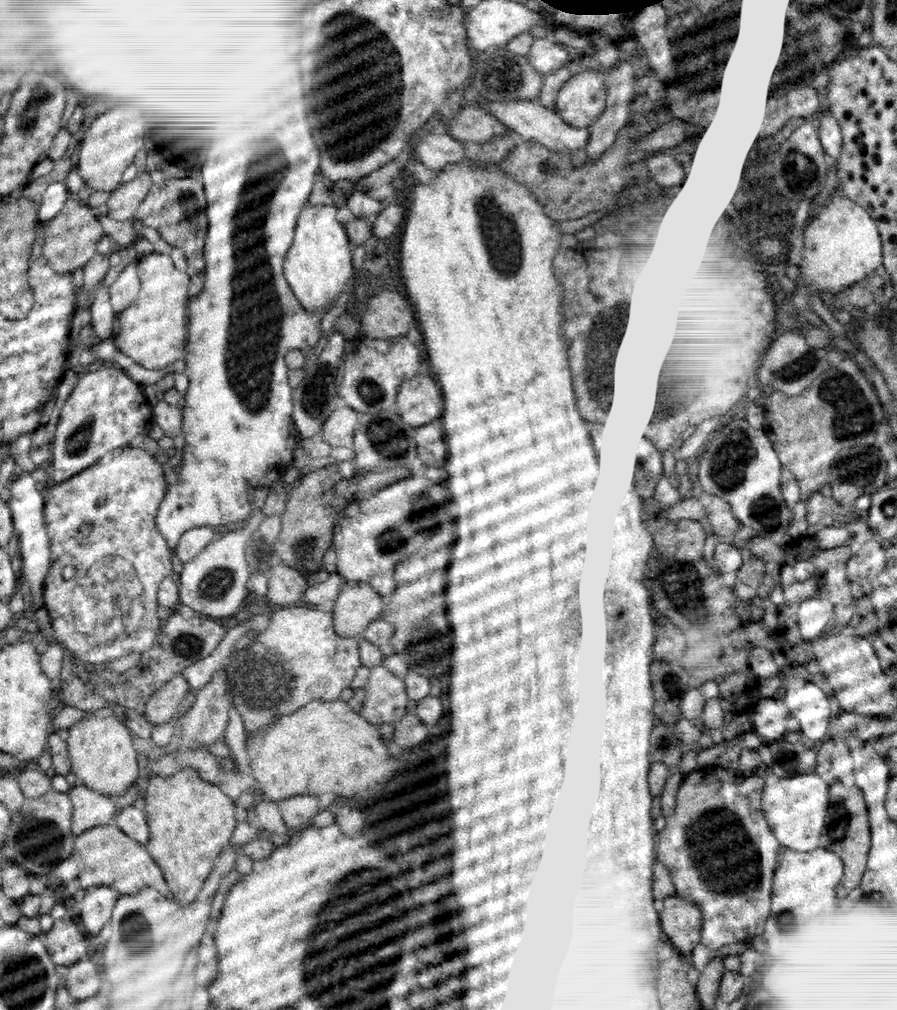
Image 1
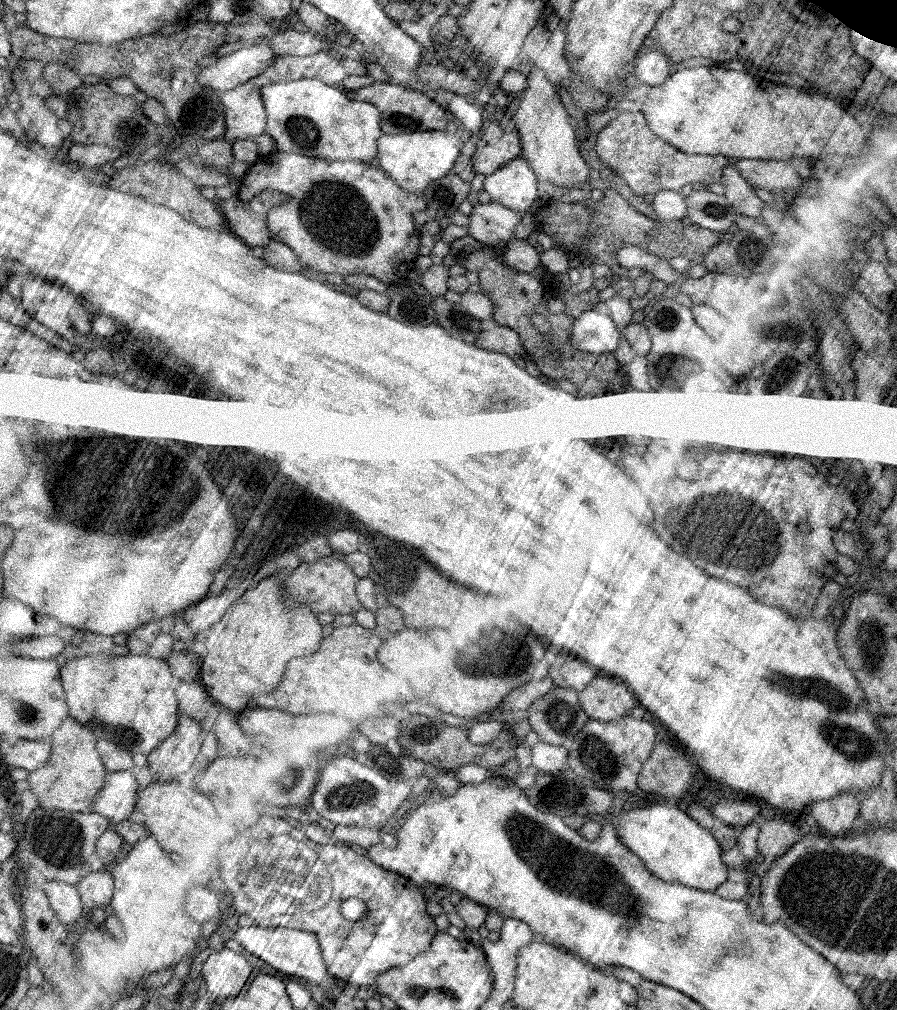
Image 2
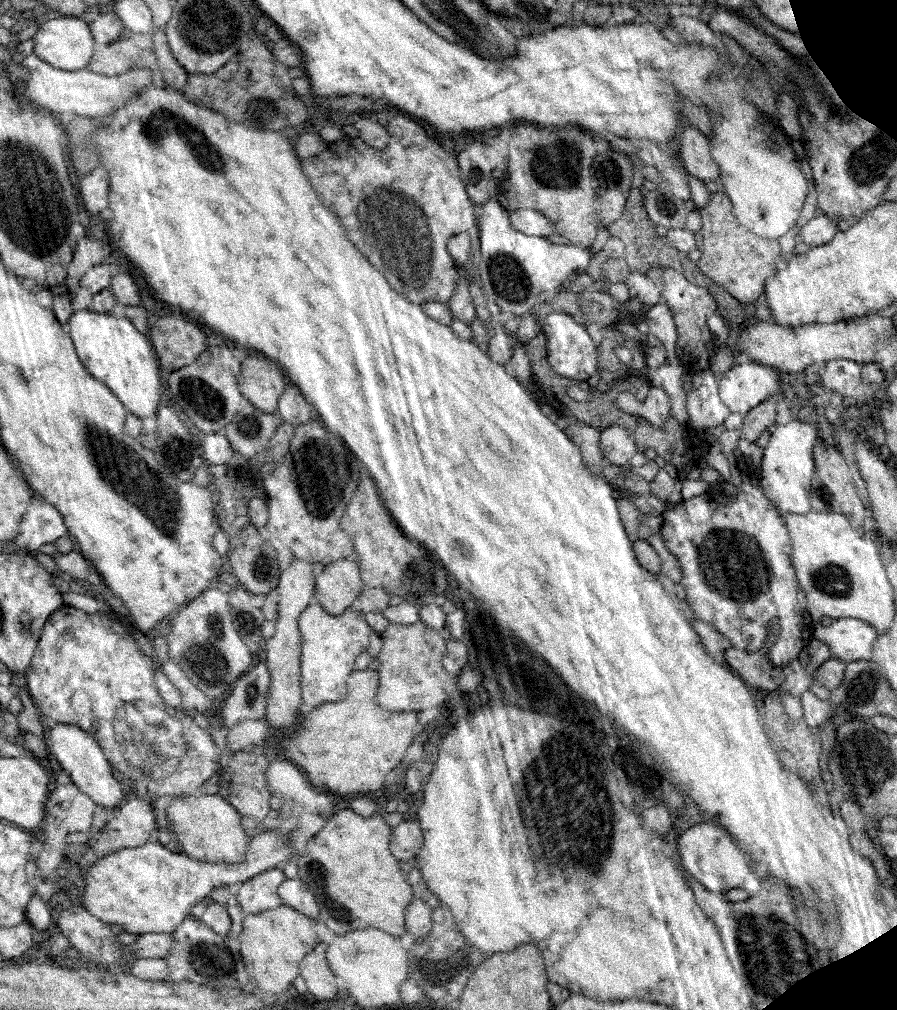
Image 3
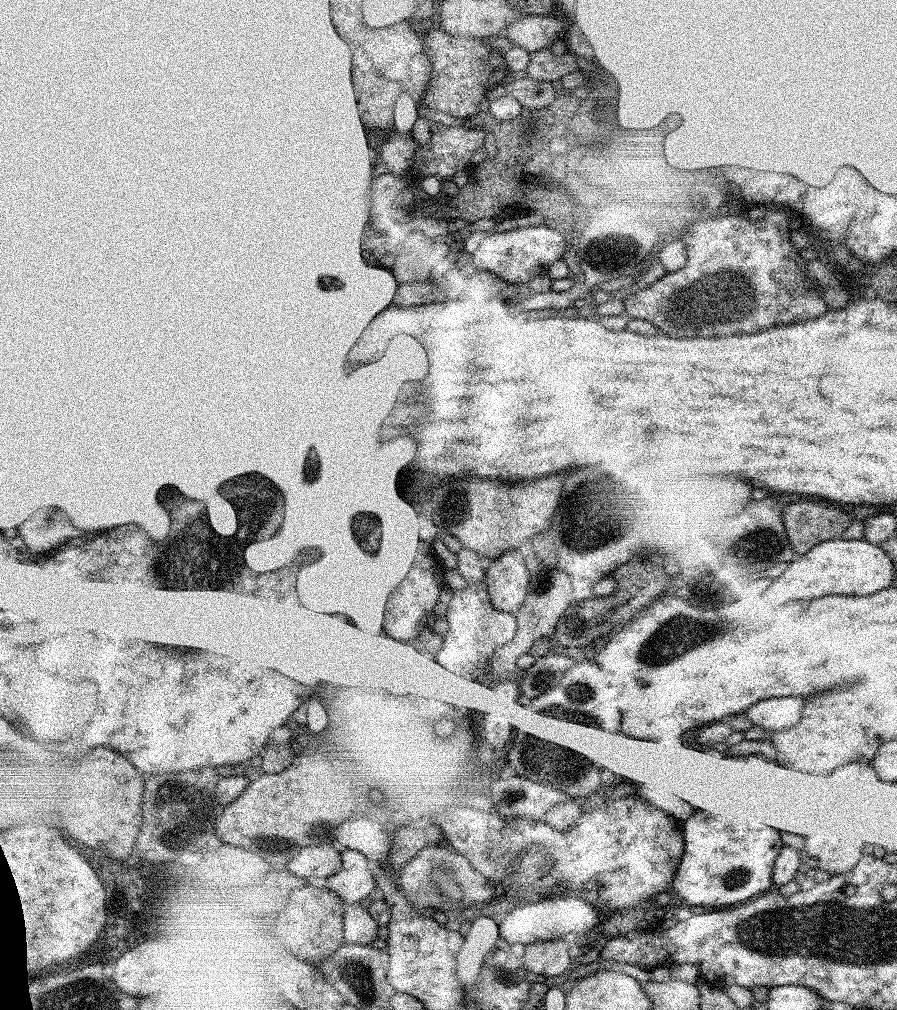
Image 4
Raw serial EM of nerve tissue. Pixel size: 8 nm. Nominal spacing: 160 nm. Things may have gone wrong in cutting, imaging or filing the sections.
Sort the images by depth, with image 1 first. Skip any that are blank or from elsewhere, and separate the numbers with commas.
1, 2, 3, 4

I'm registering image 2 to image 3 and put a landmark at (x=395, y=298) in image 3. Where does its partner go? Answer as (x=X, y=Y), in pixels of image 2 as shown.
(x=659, y=544)

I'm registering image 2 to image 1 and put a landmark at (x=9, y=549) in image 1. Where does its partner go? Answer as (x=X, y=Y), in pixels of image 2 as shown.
(x=289, y=988)

